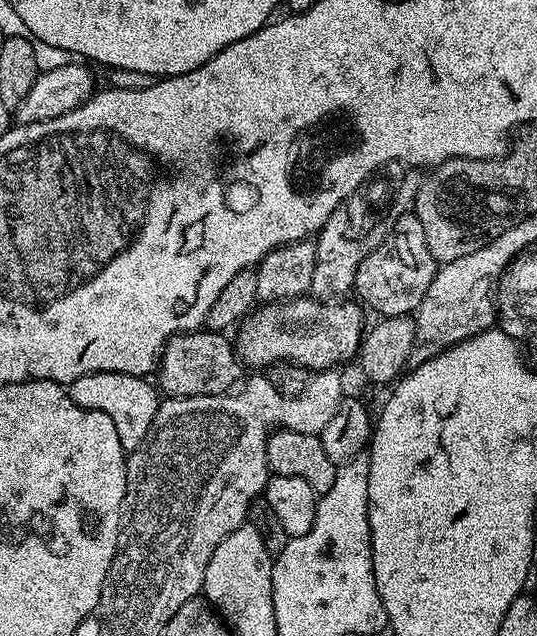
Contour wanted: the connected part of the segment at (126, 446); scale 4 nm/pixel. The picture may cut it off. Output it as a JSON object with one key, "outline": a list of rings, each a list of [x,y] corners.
{"outline":[[[96,372],[85,374],[75,383],[68,385],[69,397],[80,408],[90,408],[96,412],[107,414],[111,422],[115,422],[115,431],[121,439],[121,445],[126,454],[134,452],[141,445],[146,434],[151,430],[151,422],[155,422],[155,414],[159,403],[159,392],[149,385],[150,381],[143,376],[119,374],[118,372]]]}

